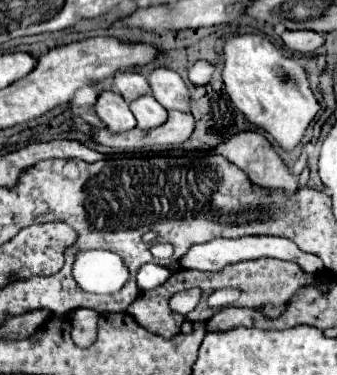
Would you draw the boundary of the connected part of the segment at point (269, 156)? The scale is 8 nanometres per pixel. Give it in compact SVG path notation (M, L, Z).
M240 131L240 133L232 135L232 139L224 139L224 143L220 143L220 147L216 147L216 153L224 155L230 163L234 163L242 171L246 171L250 181L264 189L286 189L286 191L298 189L296 177L290 173L286 163L278 157L272 143L266 139L266 135L262 131Z

